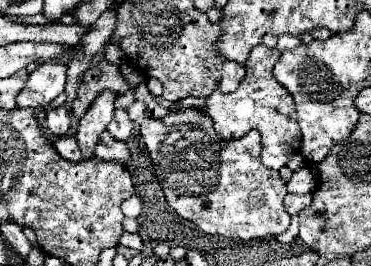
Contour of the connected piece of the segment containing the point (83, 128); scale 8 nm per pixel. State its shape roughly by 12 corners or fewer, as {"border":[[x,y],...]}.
{"border":[[104,89],[80,117],[76,139],[86,159],[114,117],[116,93]]}

